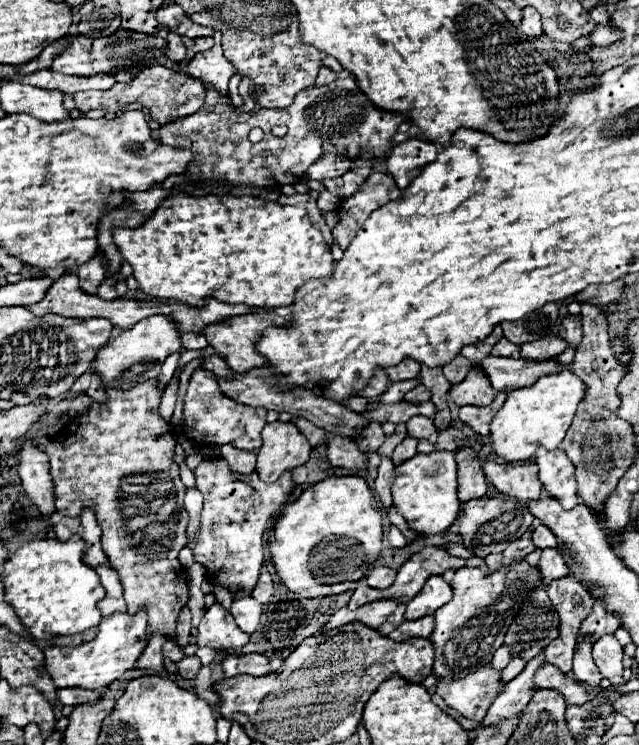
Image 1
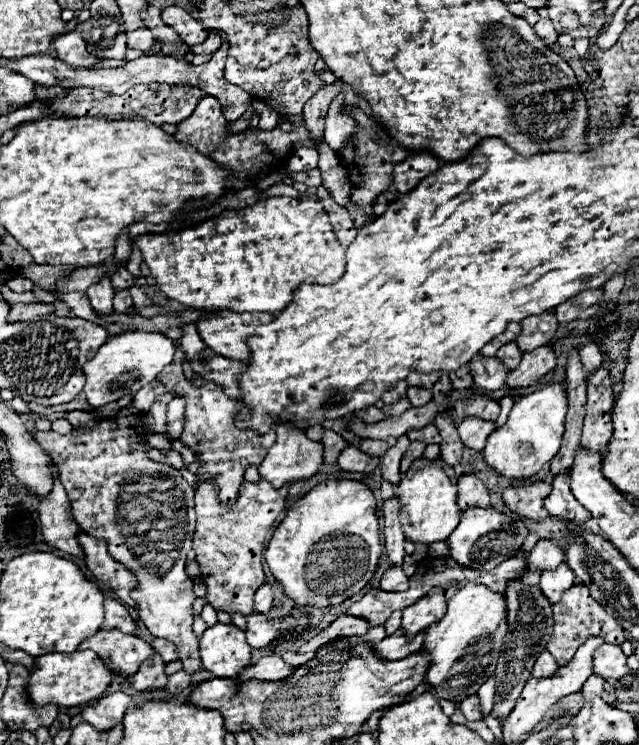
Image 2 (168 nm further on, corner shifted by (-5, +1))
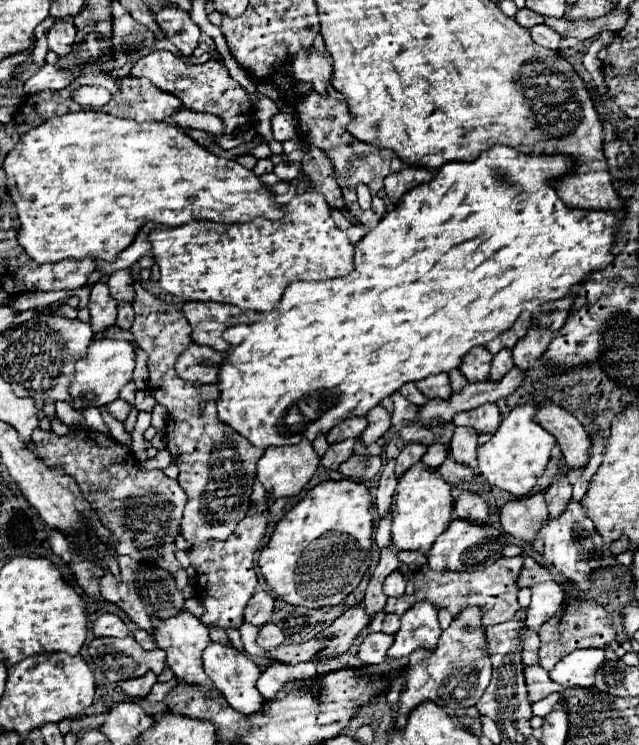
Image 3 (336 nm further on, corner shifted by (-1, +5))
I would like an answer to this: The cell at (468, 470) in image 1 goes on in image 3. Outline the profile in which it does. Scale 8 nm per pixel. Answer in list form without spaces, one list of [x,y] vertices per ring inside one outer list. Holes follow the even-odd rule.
[[[462,491],[456,497],[452,517],[454,519],[472,519],[472,521],[478,521],[478,523],[486,523],[488,521],[488,505],[486,505],[486,501],[482,499],[480,493]]]

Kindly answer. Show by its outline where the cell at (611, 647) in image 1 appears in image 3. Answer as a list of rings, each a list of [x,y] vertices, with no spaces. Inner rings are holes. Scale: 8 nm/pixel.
[[[576,649],[554,667],[550,677],[556,683],[566,687],[572,687],[572,685],[590,687],[594,683],[596,671],[604,661],[606,661],[606,655],[600,649]]]

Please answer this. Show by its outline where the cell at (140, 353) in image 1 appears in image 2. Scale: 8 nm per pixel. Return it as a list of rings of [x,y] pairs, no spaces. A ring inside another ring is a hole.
[[[128,331],[116,337],[110,337],[98,353],[82,367],[86,375],[84,395],[92,407],[102,407],[110,401],[118,401],[124,395],[134,395],[146,383],[152,383],[156,375],[172,361],[176,345],[172,339],[162,333],[144,333],[144,331]]]

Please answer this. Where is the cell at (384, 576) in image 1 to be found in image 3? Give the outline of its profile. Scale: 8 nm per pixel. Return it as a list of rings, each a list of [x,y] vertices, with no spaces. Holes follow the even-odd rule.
[[[394,571],[392,575],[388,575],[388,579],[384,581],[384,593],[388,597],[398,597],[398,595],[404,595],[404,587],[406,587],[406,581],[402,577],[400,571]]]

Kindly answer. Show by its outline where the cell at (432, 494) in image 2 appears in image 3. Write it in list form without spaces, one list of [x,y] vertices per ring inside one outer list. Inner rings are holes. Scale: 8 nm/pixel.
[[[422,461],[416,467],[410,467],[400,479],[396,487],[396,505],[394,505],[394,521],[392,521],[392,541],[398,549],[428,553],[432,543],[440,533],[448,529],[452,521],[454,497],[452,485],[442,479],[438,469],[424,465]]]

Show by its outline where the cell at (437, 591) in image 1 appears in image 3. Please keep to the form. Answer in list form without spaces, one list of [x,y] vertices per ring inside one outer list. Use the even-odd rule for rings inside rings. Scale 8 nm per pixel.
[[[416,603],[410,611],[402,615],[402,625],[394,635],[394,645],[388,651],[388,657],[404,657],[410,655],[416,647],[434,649],[440,639],[440,623],[436,615],[436,607],[432,603]]]

